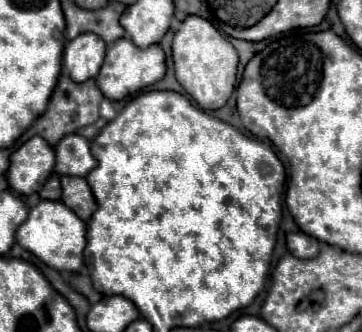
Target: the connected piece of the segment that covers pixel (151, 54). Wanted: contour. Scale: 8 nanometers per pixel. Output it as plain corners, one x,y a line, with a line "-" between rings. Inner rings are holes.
120,38
114,44
110,44
108,52
106,52
106,60
100,68
100,74
96,76
96,84
100,86
102,94
108,100
122,100
126,97
140,92
146,86
158,82
166,72
166,60
164,60
164,52
158,44
152,44
148,48
138,48
132,44
130,38

